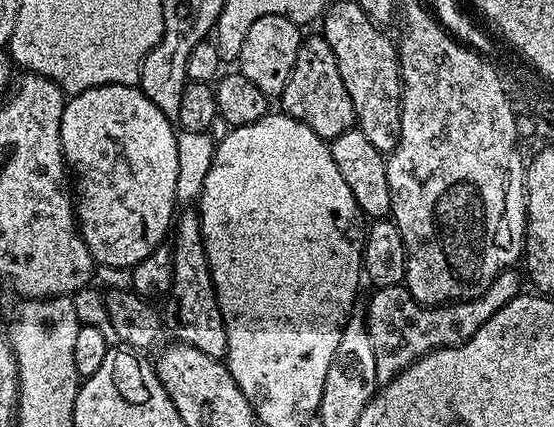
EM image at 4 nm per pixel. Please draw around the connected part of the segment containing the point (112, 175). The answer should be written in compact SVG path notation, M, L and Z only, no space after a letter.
M105 84L92 90L84 90L80 94L69 97L64 106L64 114L60 122L60 142L62 157L66 159L67 169L72 173L72 184L76 189L76 219L79 229L92 254L95 265L106 268L125 268L130 270L134 265L148 258L159 245L167 239L176 216L176 178L177 178L177 138L175 125L164 116L164 111L145 96L142 90L132 84Z

